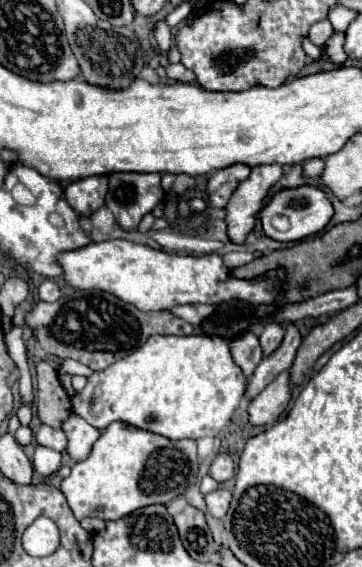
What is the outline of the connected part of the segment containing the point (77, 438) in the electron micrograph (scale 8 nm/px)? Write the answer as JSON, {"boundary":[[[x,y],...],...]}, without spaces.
{"boundary":[[[71,413],[69,419],[63,423],[63,431],[69,439],[67,451],[73,461],[81,461],[91,451],[91,445],[99,439],[99,429],[89,425],[81,415]]]}

